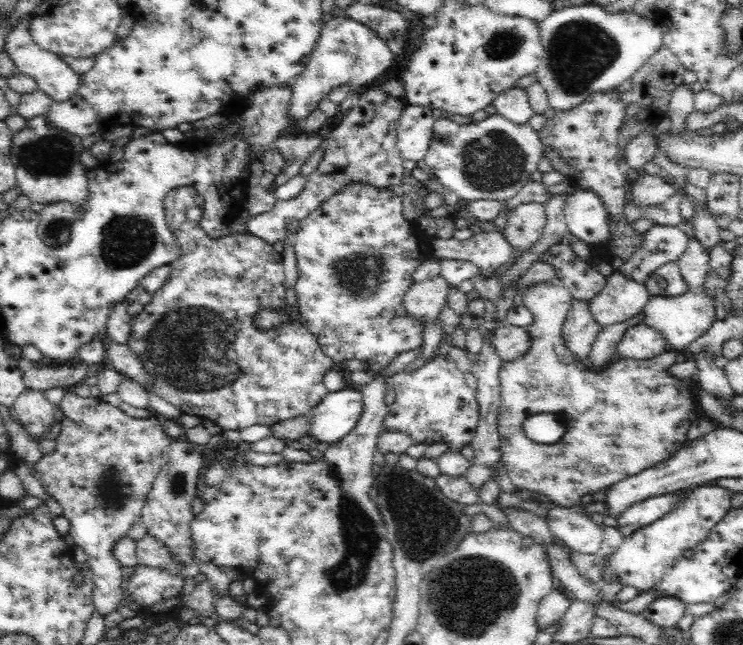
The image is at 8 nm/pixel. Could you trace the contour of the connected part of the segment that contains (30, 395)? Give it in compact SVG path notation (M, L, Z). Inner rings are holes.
M27 389L13 407L17 412L16 420L34 439L53 423L56 406L48 402L42 391Z

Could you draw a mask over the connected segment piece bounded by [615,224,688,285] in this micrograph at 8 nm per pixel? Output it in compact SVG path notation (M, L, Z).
M656 224L642 234L641 242L638 250L632 252L615 272L642 285L658 268L676 263L688 246L684 233L677 226Z

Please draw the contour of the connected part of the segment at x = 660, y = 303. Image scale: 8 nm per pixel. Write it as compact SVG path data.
M690 290L683 296L652 296L642 310L641 324L660 333L668 350L684 349L695 338L706 334L715 322L716 308L711 301L699 290Z

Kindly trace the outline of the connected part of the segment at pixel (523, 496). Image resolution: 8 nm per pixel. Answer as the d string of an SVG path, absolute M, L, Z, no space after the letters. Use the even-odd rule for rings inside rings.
M516 486L510 492L507 488L500 489L493 504L496 505L496 508L502 510L504 514L510 508L513 508L514 510L521 510L521 512L531 512L546 521L548 521L550 508L554 508L556 505L542 492L531 491Z

